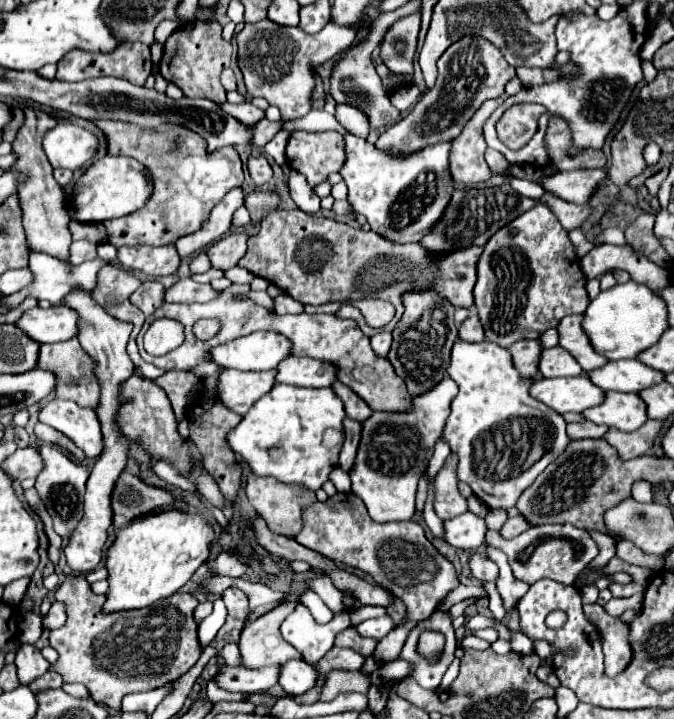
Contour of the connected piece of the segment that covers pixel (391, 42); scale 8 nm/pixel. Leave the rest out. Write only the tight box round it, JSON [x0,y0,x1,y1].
[380,11,420,73]

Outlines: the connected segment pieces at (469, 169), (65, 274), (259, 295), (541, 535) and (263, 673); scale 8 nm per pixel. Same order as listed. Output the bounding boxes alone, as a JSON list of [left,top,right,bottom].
[[450,93,506,185],[2,251,104,307],[249,290,274,310],[486,525,598,585],[214,665,278,693]]

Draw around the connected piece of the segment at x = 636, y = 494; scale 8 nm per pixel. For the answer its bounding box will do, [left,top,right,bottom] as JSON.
[632,479,652,501]

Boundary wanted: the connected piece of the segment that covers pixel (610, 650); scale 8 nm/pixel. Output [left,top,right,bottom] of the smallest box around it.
[584,603,632,677]

